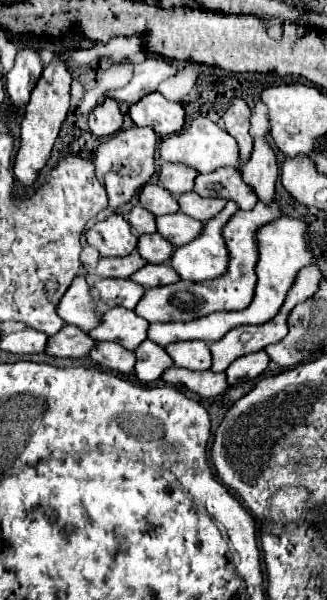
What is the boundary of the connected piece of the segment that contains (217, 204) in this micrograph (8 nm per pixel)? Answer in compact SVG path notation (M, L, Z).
M185 192L179 196L179 210L185 212L187 216L199 220L199 222L207 222L207 218L211 218L211 214L219 214L219 210L223 210L225 202L221 198L199 198L195 192Z

